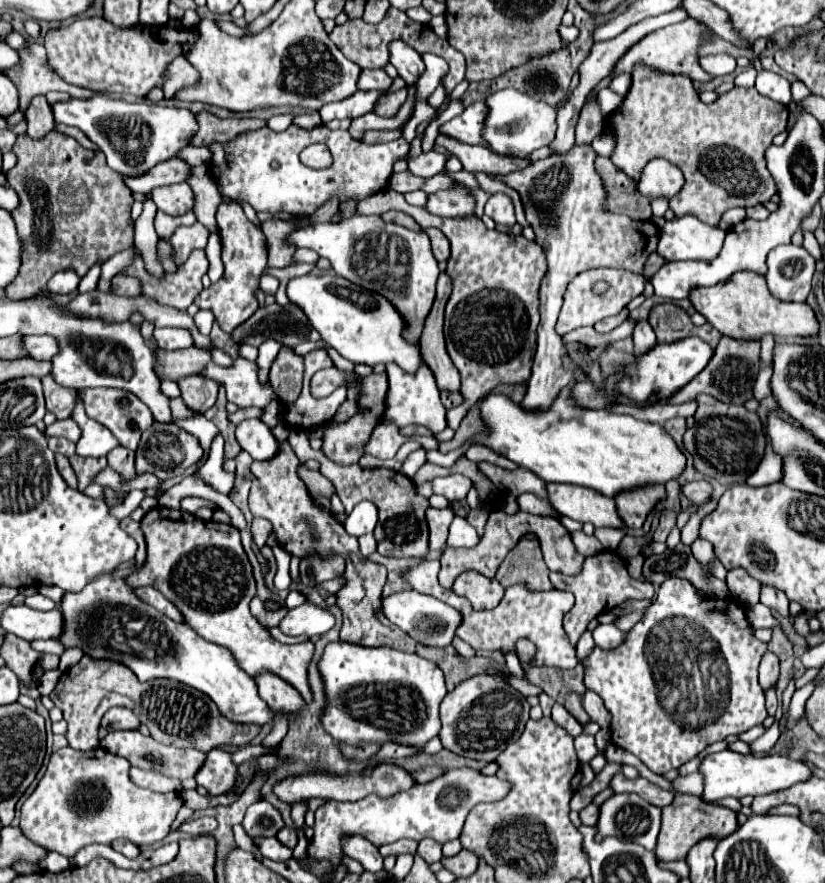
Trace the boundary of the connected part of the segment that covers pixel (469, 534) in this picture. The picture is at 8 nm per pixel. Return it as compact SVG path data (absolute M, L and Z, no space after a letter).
M455 517L449 529L449 539L447 545L459 549L459 547L475 547L479 543L479 535L477 531L461 517Z

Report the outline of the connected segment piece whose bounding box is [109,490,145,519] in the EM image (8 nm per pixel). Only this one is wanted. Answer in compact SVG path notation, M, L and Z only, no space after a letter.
M133 490L128 497L125 499L124 503L109 509L109 512L114 517L118 519L123 519L128 517L137 507L139 507L140 502L145 496L145 491L143 490Z

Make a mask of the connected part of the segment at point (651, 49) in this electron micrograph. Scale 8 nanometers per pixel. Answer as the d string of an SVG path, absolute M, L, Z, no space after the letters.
M687 19L683 23L675 23L663 29L657 29L653 33L649 33L647 37L643 37L639 43L635 43L617 63L613 73L625 73L631 75L631 69L637 61L647 63L653 69L665 71L665 73L675 73L675 75L687 75L691 79L697 81L713 81L715 75L707 75L707 71L703 71L699 67L699 47L703 45L703 41L707 39L707 27L695 19Z

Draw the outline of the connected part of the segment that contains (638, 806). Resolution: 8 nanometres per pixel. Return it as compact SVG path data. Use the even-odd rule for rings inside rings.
M617 793L611 799L607 799L601 805L601 813L599 813L599 835L607 837L613 835L617 839L623 839L627 843L639 843L643 845L647 851L655 849L655 841L659 835L659 827L661 827L661 809L647 803L645 799L641 799L635 793Z

